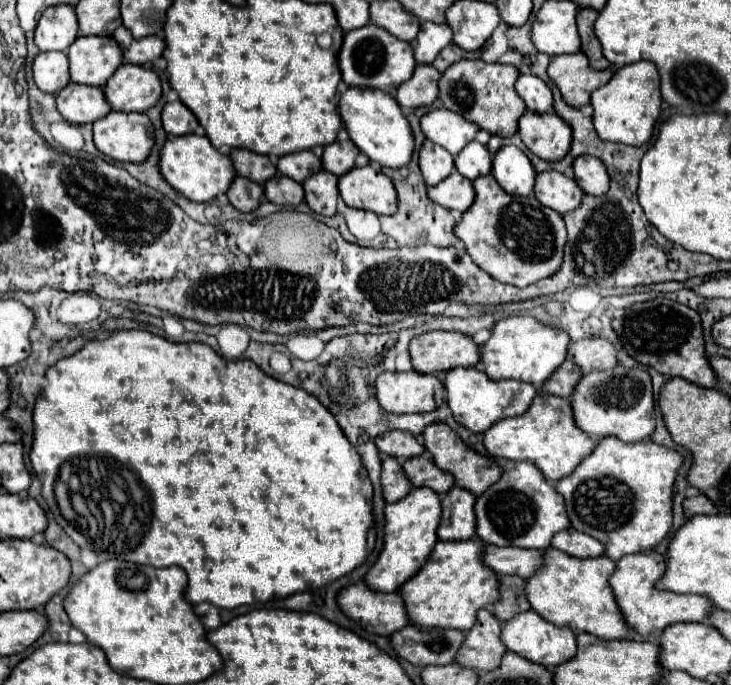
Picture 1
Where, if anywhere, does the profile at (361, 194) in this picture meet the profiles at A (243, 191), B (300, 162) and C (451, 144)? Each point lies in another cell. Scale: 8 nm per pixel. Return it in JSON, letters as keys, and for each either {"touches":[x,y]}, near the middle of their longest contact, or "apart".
{"A":"apart","B":"apart","C":"apart"}

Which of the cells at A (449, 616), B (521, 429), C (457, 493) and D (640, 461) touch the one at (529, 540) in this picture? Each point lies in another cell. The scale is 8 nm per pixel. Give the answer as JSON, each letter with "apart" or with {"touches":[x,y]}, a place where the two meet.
{"A":{"touches":[481,539]},"B":{"touches":[538,468]},"C":{"touches":[475,516]},"D":{"touches":[564,504]}}

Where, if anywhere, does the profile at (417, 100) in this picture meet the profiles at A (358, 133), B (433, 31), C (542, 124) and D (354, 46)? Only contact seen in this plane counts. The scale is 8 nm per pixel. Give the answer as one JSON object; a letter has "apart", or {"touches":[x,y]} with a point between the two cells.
{"A":{"touches":[399,105]},"B":{"touches":[424,63]},"C":"apart","D":{"touches":[405,80]}}

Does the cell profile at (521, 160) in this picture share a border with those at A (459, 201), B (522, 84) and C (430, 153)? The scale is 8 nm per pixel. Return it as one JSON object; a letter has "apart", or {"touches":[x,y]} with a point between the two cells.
{"A":"apart","B":"apart","C":"apart"}

